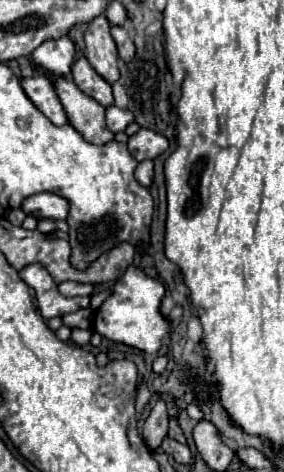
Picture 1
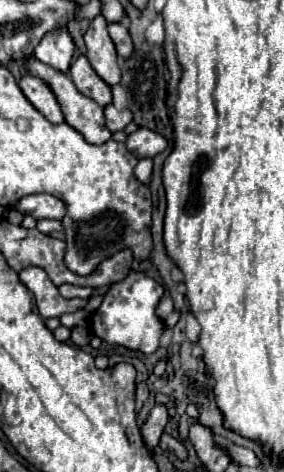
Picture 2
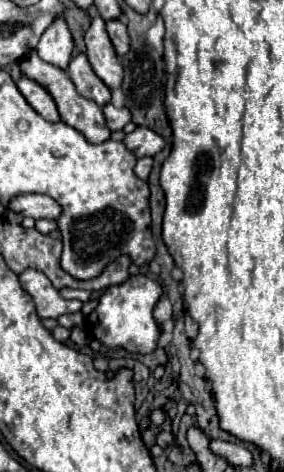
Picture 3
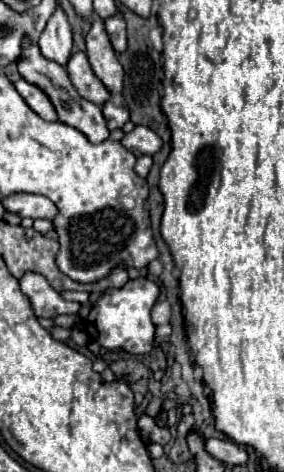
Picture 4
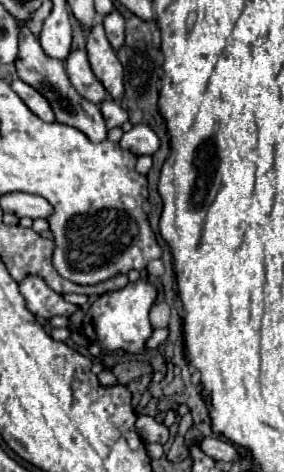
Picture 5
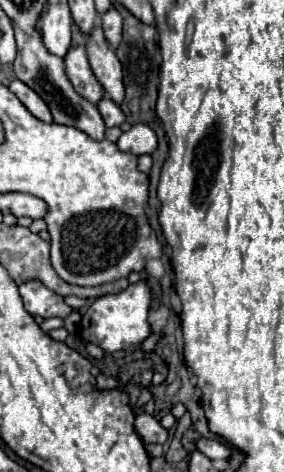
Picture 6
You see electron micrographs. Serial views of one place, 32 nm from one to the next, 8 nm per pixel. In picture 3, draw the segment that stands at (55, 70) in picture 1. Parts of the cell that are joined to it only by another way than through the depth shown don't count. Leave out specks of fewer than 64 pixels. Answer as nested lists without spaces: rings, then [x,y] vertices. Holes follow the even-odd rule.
[[[56,16],[56,20],[52,20],[52,28],[44,32],[44,36],[36,46],[38,56],[58,68],[68,68],[68,62],[72,58],[72,48],[74,42],[64,16]]]

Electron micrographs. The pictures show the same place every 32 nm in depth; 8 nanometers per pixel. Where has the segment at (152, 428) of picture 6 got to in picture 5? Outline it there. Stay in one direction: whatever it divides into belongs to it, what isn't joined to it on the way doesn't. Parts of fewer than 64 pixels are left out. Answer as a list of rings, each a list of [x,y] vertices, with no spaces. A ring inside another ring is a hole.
[[[140,414],[138,420],[136,420],[136,430],[140,434],[140,438],[150,444],[150,442],[158,442],[158,444],[164,444],[168,440],[168,428],[160,422],[156,422],[152,416],[146,416],[146,414]]]

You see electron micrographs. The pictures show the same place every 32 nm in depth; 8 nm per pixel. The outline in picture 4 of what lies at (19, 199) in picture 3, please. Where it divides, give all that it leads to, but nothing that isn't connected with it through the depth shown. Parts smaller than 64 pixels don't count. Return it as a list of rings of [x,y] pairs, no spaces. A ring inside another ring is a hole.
[[[12,194],[2,200],[2,206],[6,212],[14,212],[18,216],[30,216],[30,218],[54,218],[56,206],[46,198],[38,194]]]

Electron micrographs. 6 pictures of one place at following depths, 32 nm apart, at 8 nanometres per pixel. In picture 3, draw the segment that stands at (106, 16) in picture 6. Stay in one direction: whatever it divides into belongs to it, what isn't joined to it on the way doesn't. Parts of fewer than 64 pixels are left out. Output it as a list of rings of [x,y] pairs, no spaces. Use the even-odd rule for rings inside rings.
[[[108,20],[106,30],[108,30],[108,36],[116,48],[116,54],[124,56],[130,50],[130,38],[126,32],[126,24],[122,20]]]

